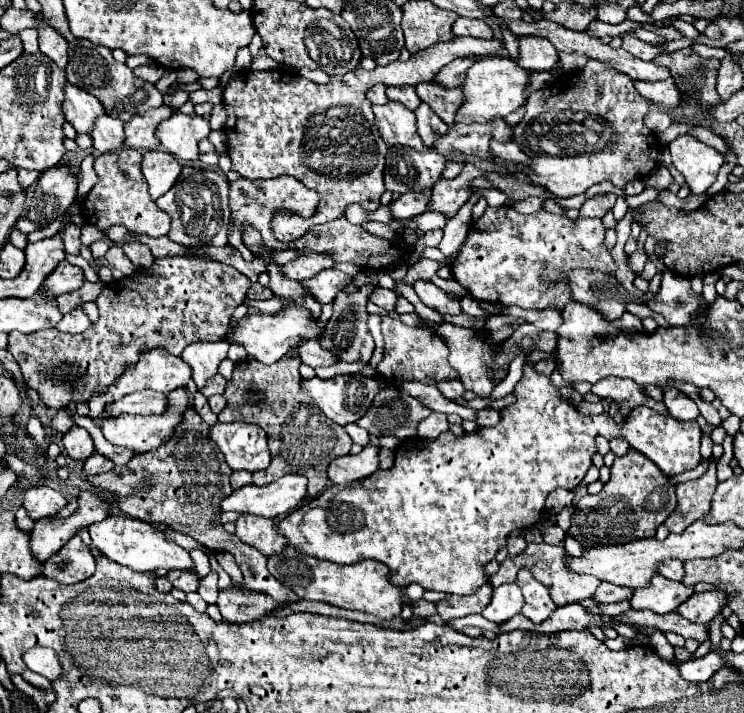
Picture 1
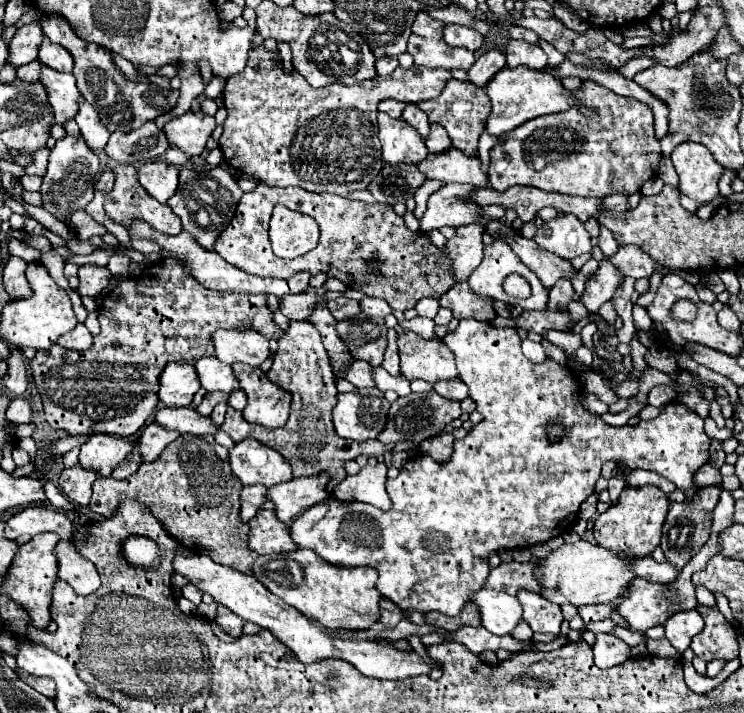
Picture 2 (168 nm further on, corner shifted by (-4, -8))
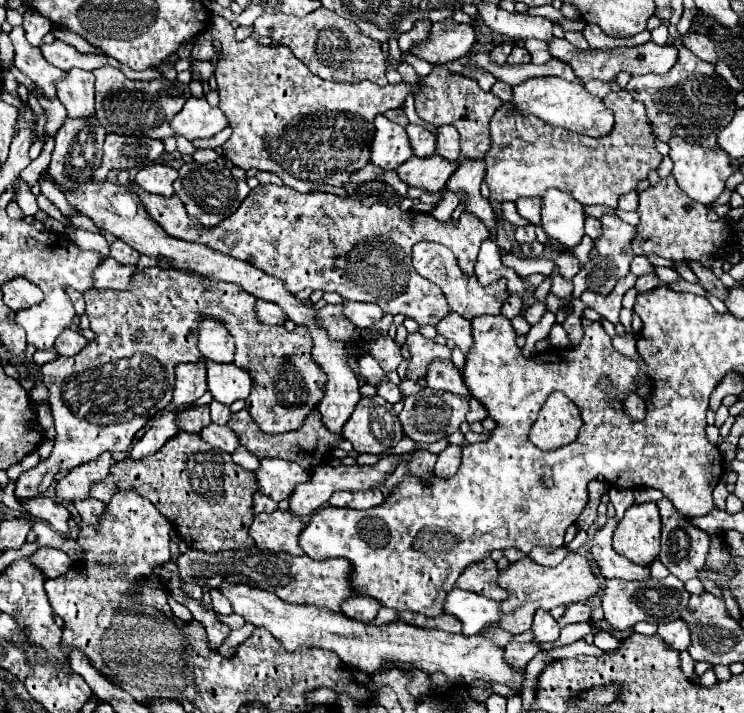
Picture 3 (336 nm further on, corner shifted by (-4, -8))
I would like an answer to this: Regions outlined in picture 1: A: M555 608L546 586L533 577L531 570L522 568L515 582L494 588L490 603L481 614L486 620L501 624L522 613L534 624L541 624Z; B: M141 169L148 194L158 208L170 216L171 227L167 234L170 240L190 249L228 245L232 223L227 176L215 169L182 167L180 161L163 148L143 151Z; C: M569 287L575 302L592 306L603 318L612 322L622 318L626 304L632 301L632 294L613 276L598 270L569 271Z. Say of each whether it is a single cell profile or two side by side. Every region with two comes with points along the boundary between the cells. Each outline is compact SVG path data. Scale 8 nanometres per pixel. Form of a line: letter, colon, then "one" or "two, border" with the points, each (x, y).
A: two, border (515, 580), (524, 600), (521, 612)
B: two, border (183, 167), (171, 186), (154, 200)
C: one

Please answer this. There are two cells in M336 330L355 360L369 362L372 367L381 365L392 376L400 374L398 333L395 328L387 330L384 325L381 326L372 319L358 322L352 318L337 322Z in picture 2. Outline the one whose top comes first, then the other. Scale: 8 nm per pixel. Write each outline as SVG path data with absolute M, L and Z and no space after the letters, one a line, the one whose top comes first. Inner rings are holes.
M352 318L337 322L336 330L355 360L369 362L372 367L382 365L388 346L387 328L384 325L381 326L372 319L358 322Z
M395 328L387 330L387 350L382 361L382 368L392 376L398 376L399 371L399 350L397 348L397 335Z

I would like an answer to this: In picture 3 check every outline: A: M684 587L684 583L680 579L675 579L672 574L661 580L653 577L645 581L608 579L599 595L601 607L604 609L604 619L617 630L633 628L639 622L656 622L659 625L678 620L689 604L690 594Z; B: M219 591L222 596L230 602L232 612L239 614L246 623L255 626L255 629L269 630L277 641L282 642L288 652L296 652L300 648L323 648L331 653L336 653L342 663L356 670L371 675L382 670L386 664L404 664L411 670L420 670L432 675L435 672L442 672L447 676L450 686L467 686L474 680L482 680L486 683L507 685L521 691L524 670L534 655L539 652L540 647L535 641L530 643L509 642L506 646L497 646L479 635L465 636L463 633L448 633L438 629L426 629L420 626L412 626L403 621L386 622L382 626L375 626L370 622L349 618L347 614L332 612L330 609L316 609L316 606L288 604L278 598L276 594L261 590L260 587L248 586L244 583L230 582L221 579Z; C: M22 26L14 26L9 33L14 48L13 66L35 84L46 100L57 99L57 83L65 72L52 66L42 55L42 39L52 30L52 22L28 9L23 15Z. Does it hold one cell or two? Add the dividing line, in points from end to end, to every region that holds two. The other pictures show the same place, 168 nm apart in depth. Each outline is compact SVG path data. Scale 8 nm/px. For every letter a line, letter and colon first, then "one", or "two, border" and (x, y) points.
A: one
B: two, border (503, 647), (503, 659), (513, 668), (523, 670)
C: two, border (22, 25), (25, 39), (31, 45), (40, 47)

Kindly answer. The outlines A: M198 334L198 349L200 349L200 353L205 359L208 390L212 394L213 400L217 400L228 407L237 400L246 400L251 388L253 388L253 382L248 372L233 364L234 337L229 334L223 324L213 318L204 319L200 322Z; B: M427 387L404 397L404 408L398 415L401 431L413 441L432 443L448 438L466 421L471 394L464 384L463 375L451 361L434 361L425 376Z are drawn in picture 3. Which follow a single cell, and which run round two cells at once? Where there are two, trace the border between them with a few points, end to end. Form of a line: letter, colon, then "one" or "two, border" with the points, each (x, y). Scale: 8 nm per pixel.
A: two, border (205, 361), (219, 362), (232, 363)
B: two, border (427, 387), (439, 391), (448, 391), (456, 396), (468, 399)

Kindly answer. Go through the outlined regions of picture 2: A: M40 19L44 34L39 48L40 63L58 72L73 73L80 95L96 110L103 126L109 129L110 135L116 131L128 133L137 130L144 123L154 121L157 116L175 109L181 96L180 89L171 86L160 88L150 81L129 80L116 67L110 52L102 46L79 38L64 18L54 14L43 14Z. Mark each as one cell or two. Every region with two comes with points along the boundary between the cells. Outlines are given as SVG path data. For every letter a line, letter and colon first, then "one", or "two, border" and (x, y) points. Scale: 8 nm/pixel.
A: two, border (44, 37), (47, 37), (52, 42), (59, 43), (72, 56), (73, 72)

